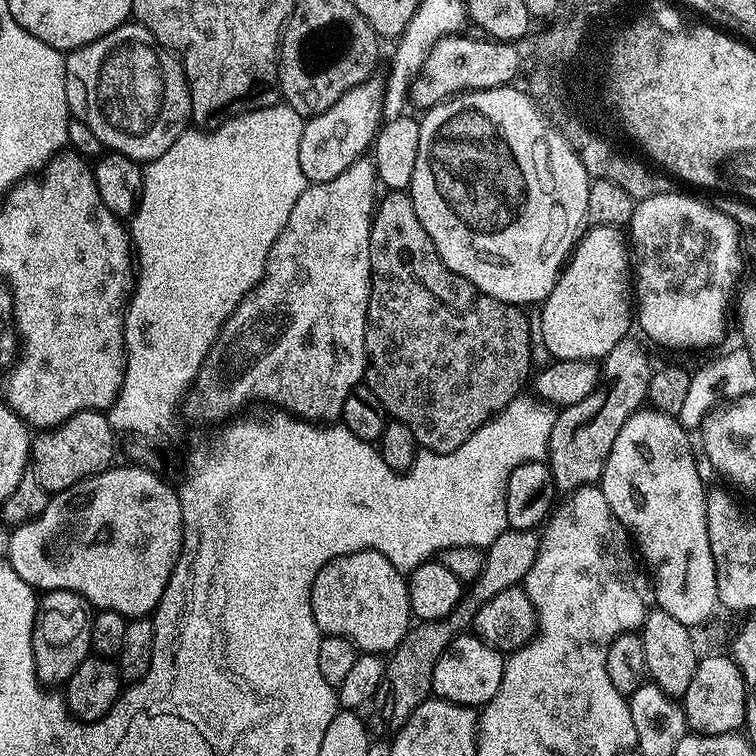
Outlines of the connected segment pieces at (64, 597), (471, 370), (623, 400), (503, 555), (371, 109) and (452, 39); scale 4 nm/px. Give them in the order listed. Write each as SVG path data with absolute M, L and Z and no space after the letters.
M54 590L39 597L36 625L32 630L32 649L36 676L46 686L63 685L82 666L92 652L92 618L94 609L80 592Z
M388 190L383 193L385 196L379 197L378 203L375 205L372 214L372 229L370 230L370 266L372 267L372 289L370 290L370 298L368 299L368 321L366 322L366 334L364 335L364 355L366 357L366 367L364 370L364 380L367 383L368 389L374 393L378 398L381 409L391 419L402 422L406 426L410 426L410 434L414 434L417 445L421 449L430 452L453 452L458 450L458 446L462 446L462 442L466 442L466 438L470 438L470 434L474 434L474 430L478 430L482 427L486 421L496 417L501 410L511 402L511 400L517 399L521 395L520 387L525 387L526 381L529 379L530 373L533 371L532 368L532 334L534 338L534 332L528 329L528 320L524 317L525 309L515 304L507 304L501 300L495 300L490 298L484 292L479 292L466 278L462 278L458 274L454 274L454 270L450 270L446 266L446 262L442 262L442 258L438 254L438 250L434 246L434 242L430 242L430 234L426 234L426 230L422 226L422 222L418 222L418 214L414 210L414 202L412 201L411 195L404 190Z
M632 338L617 342L598 364L599 384L582 402L559 409L548 430L546 463L552 469L556 491L571 494L579 488L595 485L600 479L606 458L618 438L618 430L626 426L633 414L641 411L648 398L648 383L653 369L648 368L643 352Z
M508 528L502 534L498 534L498 538L494 538L492 545L483 553L480 572L476 579L467 585L458 607L446 618L425 620L408 629L402 642L387 657L384 666L384 681L381 682L380 689L374 697L374 704L377 704L377 708L373 710L372 717L368 716L366 720L367 727L377 737L384 738L389 734L399 732L401 726L410 718L410 714L414 714L414 710L418 710L418 706L422 706L422 702L433 695L434 666L438 662L438 658L442 658L446 646L450 646L450 642L455 636L459 636L465 630L473 627L478 610L482 606L486 606L486 602L490 602L490 598L494 598L494 594L502 594L502 590L510 590L523 585L526 574L530 574L530 566L534 566L534 562L538 558L541 539L541 533L530 528Z
M369 78L352 87L329 110L305 121L302 140L298 146L299 170L305 181L315 184L332 181L356 160L361 159L371 147L384 118L383 81L376 79Z
M457 34L455 36L447 36L438 41L438 43L430 50L430 54L426 56L426 62L422 62L420 73L412 80L412 90L410 93L411 103L417 104L420 110L433 108L435 104L442 103L465 90L479 90L481 88L503 88L511 85L512 80L519 72L525 71L526 64L521 62L519 52L516 49L505 47L501 42L497 42L491 38L479 38L475 40L472 36L464 36L465 34Z

